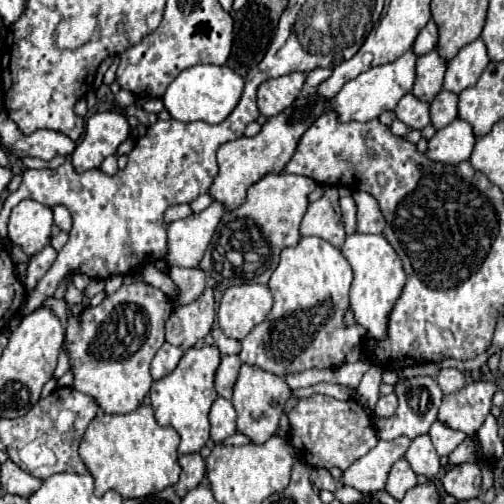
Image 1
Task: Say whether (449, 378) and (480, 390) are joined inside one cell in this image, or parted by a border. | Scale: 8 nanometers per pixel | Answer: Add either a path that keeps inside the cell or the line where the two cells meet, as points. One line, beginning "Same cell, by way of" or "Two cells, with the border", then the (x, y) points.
Two cells, with the border (444, 394), (448, 395), (451, 393), (457, 393), (457, 391), (463, 389), (463, 387), (465, 387), (465, 385), (468, 384), (470, 380)

